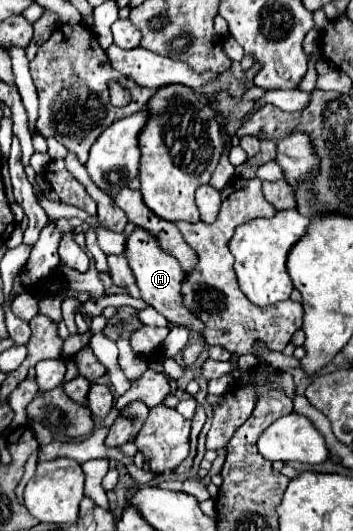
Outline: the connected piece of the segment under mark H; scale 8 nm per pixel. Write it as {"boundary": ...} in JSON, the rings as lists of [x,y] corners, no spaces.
{"boundary":[[[135,227],[133,233],[125,241],[125,257],[127,257],[127,263],[129,263],[131,271],[133,271],[133,275],[135,275],[141,297],[153,309],[157,309],[163,317],[167,317],[167,321],[171,321],[175,325],[191,327],[191,329],[201,333],[201,323],[197,323],[197,319],[193,319],[193,315],[189,315],[189,311],[185,311],[185,307],[181,307],[183,269],[181,269],[181,265],[177,263],[177,259],[173,255],[163,251],[159,239],[153,233],[149,233],[147,229]]]}

